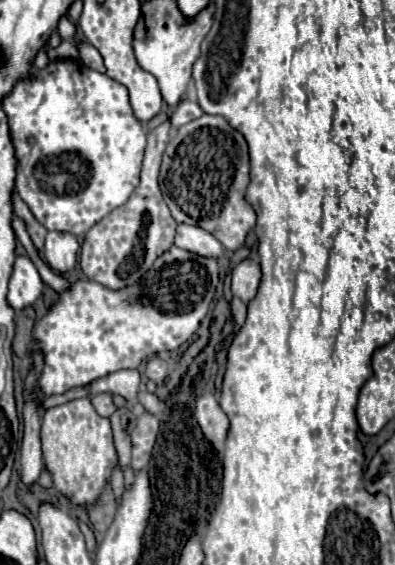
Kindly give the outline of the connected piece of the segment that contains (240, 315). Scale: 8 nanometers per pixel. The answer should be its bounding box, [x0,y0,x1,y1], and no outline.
[230,297,246,327]

